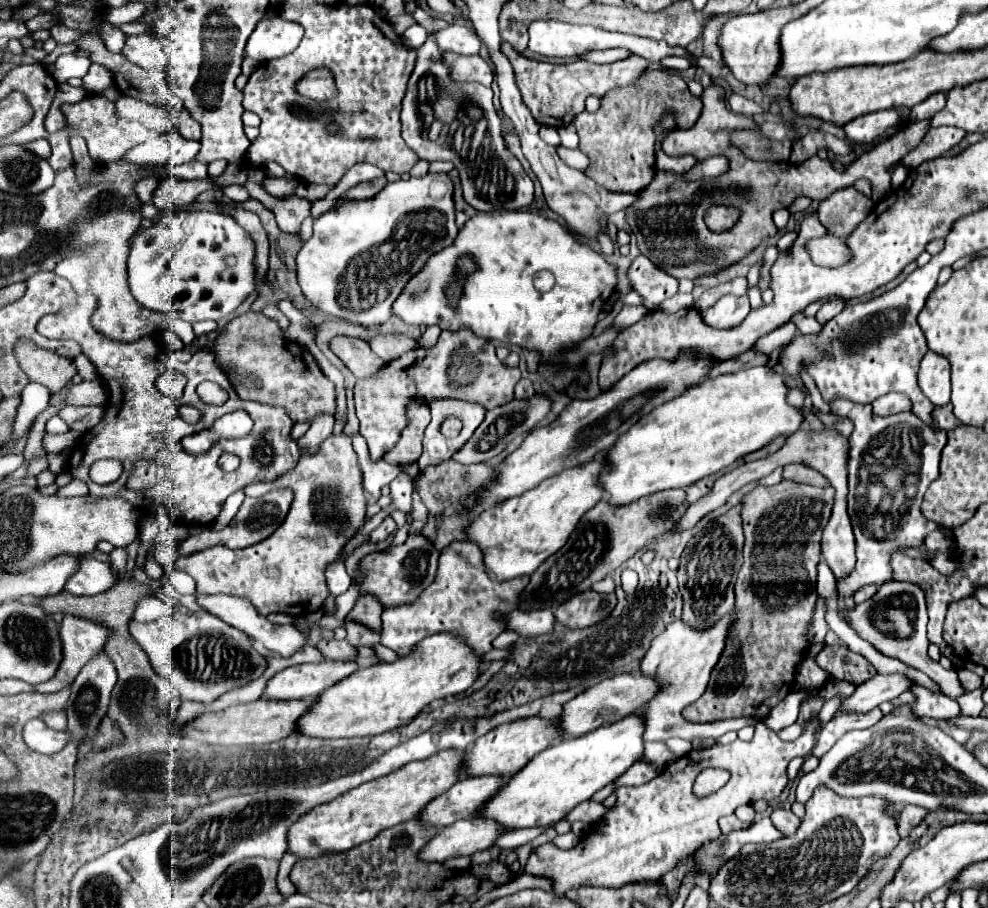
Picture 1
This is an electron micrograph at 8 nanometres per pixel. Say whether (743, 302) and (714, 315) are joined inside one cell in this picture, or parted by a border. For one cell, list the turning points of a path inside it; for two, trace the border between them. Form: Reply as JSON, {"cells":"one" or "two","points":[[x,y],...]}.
{"cells":"one","points":[[735,318]]}

